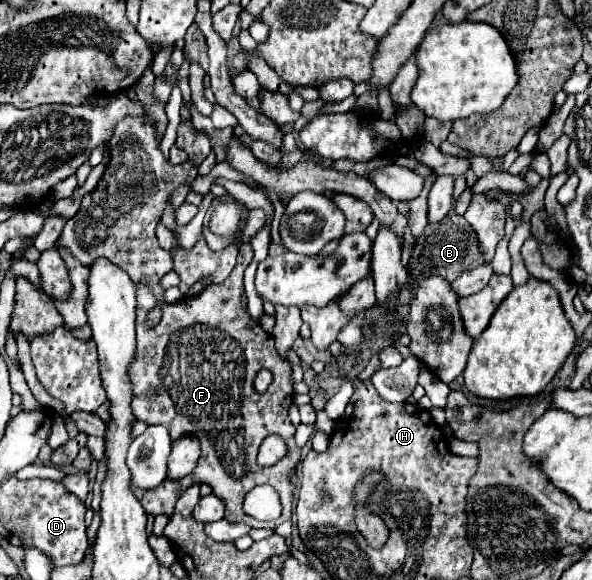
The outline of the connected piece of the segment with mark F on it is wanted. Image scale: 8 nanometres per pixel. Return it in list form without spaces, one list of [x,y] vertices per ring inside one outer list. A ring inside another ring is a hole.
[[[244,242],[244,244],[240,246],[240,250],[238,250],[238,264],[236,264],[236,268],[232,270],[232,274],[230,274],[222,284],[212,284],[212,286],[208,286],[206,290],[202,290],[200,294],[196,294],[196,296],[186,296],[186,298],[178,300],[176,304],[166,304],[166,306],[162,306],[162,320],[160,320],[156,326],[152,326],[152,328],[146,324],[146,318],[148,318],[148,310],[152,310],[152,306],[156,306],[156,298],[152,298],[152,294],[148,294],[148,286],[138,286],[138,326],[136,326],[136,332],[138,332],[138,346],[136,346],[136,362],[132,362],[132,370],[130,370],[132,382],[138,382],[138,384],[134,384],[134,394],[136,394],[136,398],[132,400],[132,410],[134,410],[136,418],[138,418],[138,420],[144,420],[146,424],[162,424],[162,426],[166,426],[166,428],[170,430],[172,438],[196,436],[196,438],[200,440],[200,460],[198,460],[198,468],[194,468],[192,474],[188,474],[188,476],[182,478],[182,480],[166,480],[166,482],[162,482],[160,486],[156,486],[154,490],[146,490],[146,492],[144,492],[144,496],[142,496],[140,502],[142,502],[142,506],[144,506],[144,510],[146,510],[148,514],[152,514],[152,516],[158,516],[158,514],[172,516],[174,504],[176,504],[176,500],[180,498],[180,492],[182,492],[184,488],[188,488],[188,484],[196,484],[196,482],[202,484],[202,482],[206,482],[206,484],[212,486],[214,496],[218,496],[220,500],[224,500],[224,504],[226,504],[226,520],[230,520],[230,522],[244,522],[244,524],[248,524],[250,528],[274,528],[278,522],[290,520],[292,494],[294,494],[294,486],[290,484],[290,476],[292,476],[292,472],[296,470],[296,466],[298,466],[298,462],[300,462],[300,452],[302,452],[302,450],[296,446],[296,442],[294,442],[294,432],[296,432],[296,428],[294,428],[294,424],[292,424],[290,418],[288,418],[288,406],[292,404],[292,398],[294,398],[292,380],[290,380],[292,366],[290,366],[290,362],[284,362],[280,356],[276,356],[276,348],[274,348],[272,336],[260,328],[258,320],[252,320],[252,316],[248,314],[248,310],[242,308],[242,294],[244,294],[244,282],[242,282],[242,278],[244,278],[244,270],[246,270],[246,266],[250,264],[250,260],[252,260],[252,248],[250,248],[248,242]],[[260,368],[268,368],[268,370],[274,372],[274,382],[270,384],[268,392],[264,392],[264,394],[256,394],[256,390],[252,390],[252,378],[256,376],[256,372],[258,372]],[[270,434],[280,434],[280,436],[286,440],[286,444],[288,444],[288,456],[286,456],[284,460],[280,460],[276,466],[272,466],[272,468],[262,468],[262,472],[260,472],[260,466],[258,466],[258,462],[256,462],[256,452],[258,452],[262,440],[264,440],[266,436],[270,436]],[[256,484],[270,484],[270,486],[274,486],[274,488],[278,490],[280,502],[282,502],[282,516],[280,516],[278,522],[258,522],[256,518],[246,516],[246,514],[242,512],[244,494],[248,494],[248,492],[252,490],[252,486],[256,486]]]

